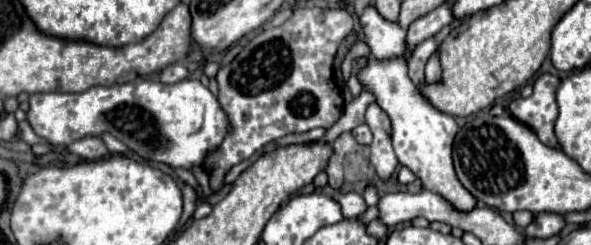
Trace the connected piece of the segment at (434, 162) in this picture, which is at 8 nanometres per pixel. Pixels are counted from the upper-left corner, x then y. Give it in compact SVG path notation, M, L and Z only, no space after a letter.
M392 56L386 60L368 58L366 66L358 72L358 82L370 94L374 94L378 106L390 116L392 120L392 144L398 156L398 162L410 168L420 180L426 190L434 190L442 194L454 208L458 210L472 210L476 208L476 198L458 182L452 166L452 142L458 132L458 124L454 116L440 112L434 108L426 96L422 96L420 88L412 84L408 78L406 56Z

